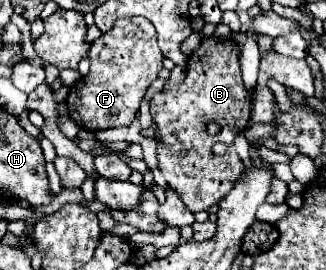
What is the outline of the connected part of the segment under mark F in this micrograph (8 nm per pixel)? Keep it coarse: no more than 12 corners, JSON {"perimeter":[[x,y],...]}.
{"perimeter":[[121,18],[65,100],[89,132],[129,126],[163,68],[149,20]]}

